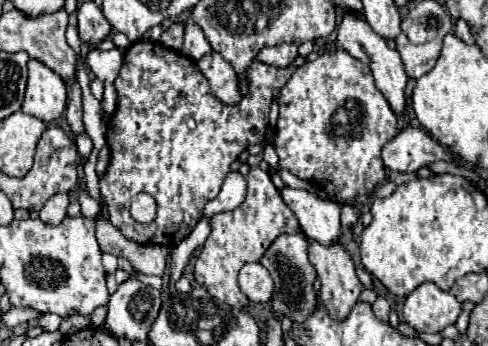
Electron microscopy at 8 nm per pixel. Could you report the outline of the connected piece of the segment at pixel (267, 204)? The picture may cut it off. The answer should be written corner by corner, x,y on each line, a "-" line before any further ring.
252,166
246,176
248,192
242,202
242,206
234,208
232,212
222,212
210,218
210,236
206,238
200,256
196,258
194,266
194,278
200,286
204,286
210,296
234,306
234,308
246,308
248,298
238,286
238,272
248,262
258,262
262,254
268,250
268,246
280,236
280,234
298,234
302,232
298,218
294,212
282,202
278,196
278,190
274,188
270,174
260,170
258,166

